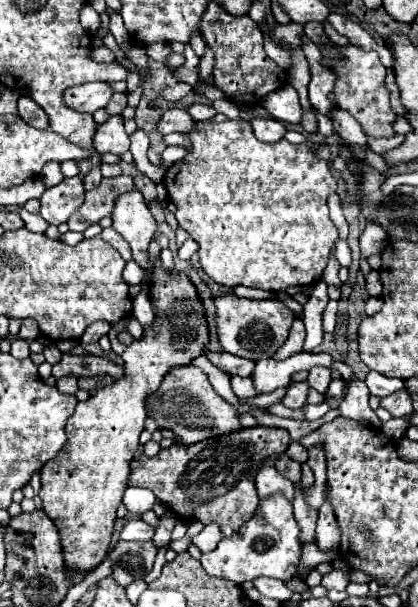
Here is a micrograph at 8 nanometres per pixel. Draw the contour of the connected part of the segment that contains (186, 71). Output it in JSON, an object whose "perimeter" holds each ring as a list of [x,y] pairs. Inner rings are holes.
{"perimeter":[[[189,43],[184,44],[184,49],[183,55],[185,56],[185,63],[176,69],[174,75],[179,82],[193,86],[194,92],[203,96],[203,93],[195,88],[195,84],[198,80],[197,66],[199,65],[200,59]]]}

